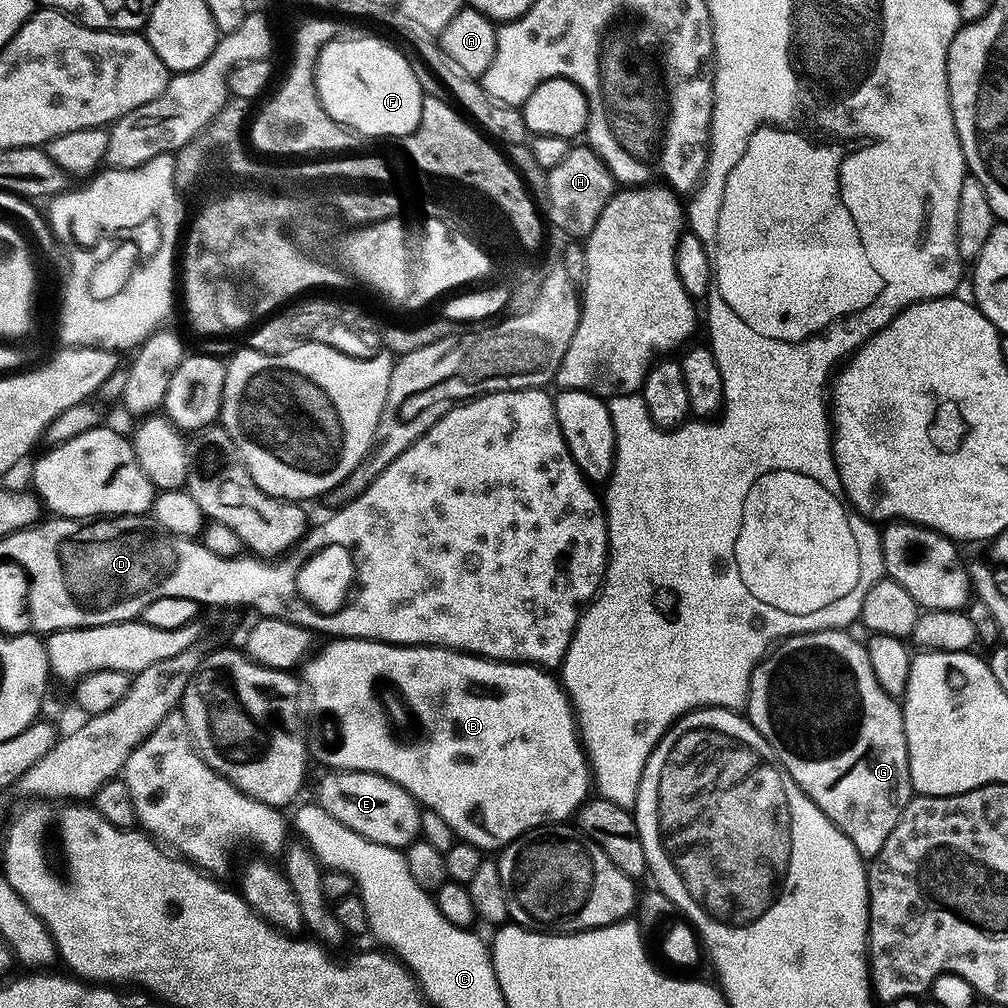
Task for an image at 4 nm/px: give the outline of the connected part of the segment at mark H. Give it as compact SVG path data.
M573 147L572 152L566 156L565 161L559 166L554 166L547 173L548 176L548 212L546 208L546 220L549 225L552 224L560 232L565 232L573 241L584 242L591 236L593 230L598 226L598 218L606 210L606 206L612 201L618 185L612 178L612 172L602 162L602 158L596 152L595 147L588 148Z

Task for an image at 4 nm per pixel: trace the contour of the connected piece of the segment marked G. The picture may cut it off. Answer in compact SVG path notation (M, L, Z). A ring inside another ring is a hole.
M844 630L810 632L783 641L752 674L752 690L748 693L746 716L762 734L762 738L766 738L766 742L770 742L770 746L776 751L776 757L780 759L784 769L792 775L796 785L810 797L814 806L818 806L818 810L822 810L822 814L826 814L826 818L830 818L832 825L843 836L850 838L854 850L858 850L860 856L874 858L880 853L882 846L886 846L890 834L894 834L894 826L898 826L902 814L908 808L908 803L914 798L910 778L910 754L906 742L906 726L901 701L897 697L886 694L886 690L882 690L882 686L878 686L878 678L874 678L874 666L870 666L867 647L848 635L852 634Z

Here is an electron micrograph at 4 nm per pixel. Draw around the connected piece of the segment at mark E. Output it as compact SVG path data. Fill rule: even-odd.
M329 771L328 776L320 780L320 789L315 799L322 810L330 814L330 818L338 818L342 826L354 830L362 838L366 838L377 846L407 850L421 839L420 817L422 808L414 797L402 786L390 782L373 772L337 772Z

